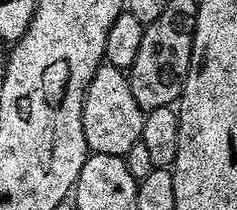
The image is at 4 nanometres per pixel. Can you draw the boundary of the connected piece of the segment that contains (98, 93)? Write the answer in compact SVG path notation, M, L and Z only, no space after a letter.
M102 63L87 87L83 105L83 133L89 144L89 152L124 157L140 141L145 115L146 110L141 109L139 103L135 103L135 95L131 95L126 70Z

